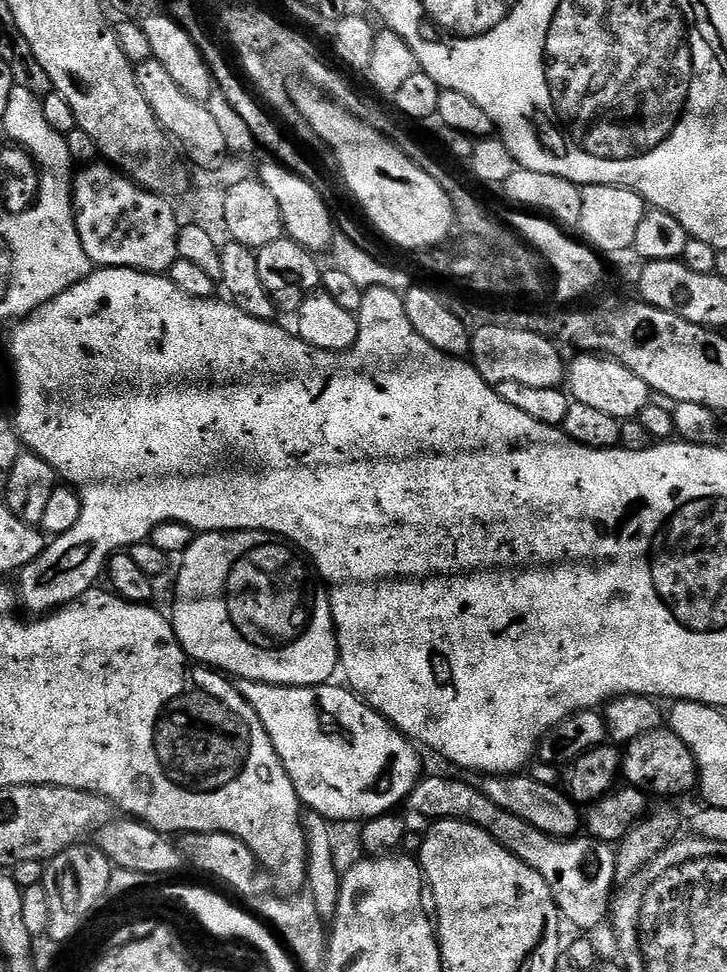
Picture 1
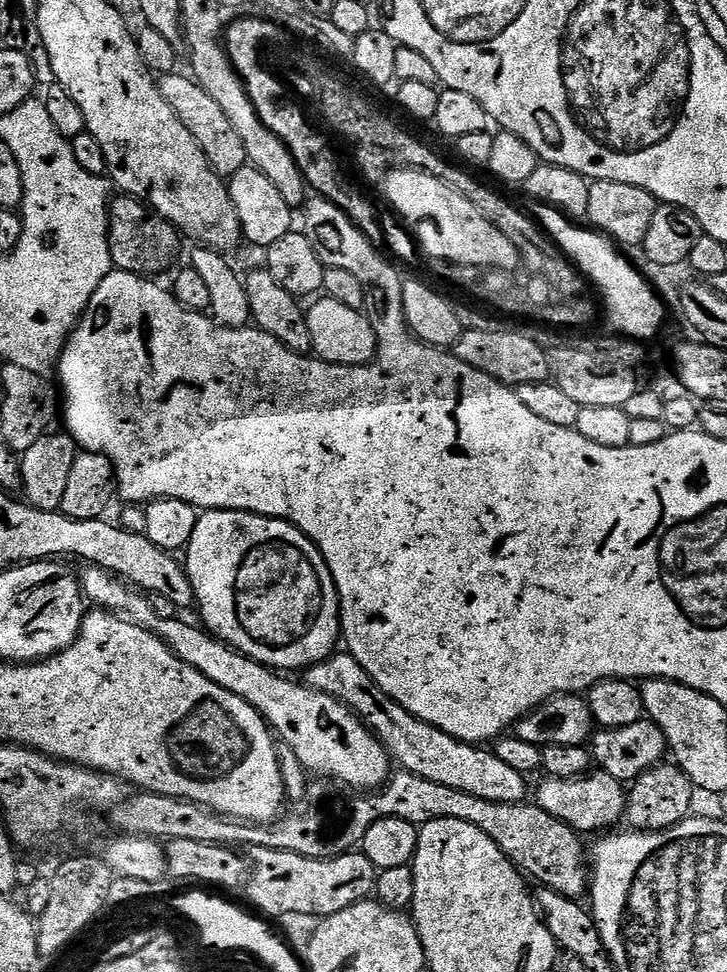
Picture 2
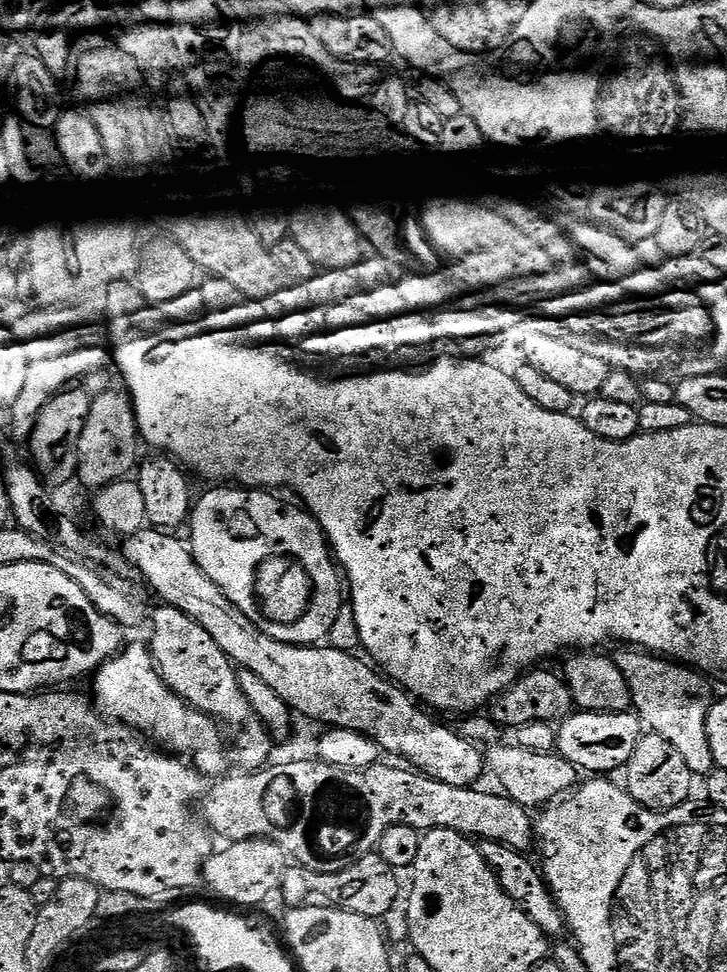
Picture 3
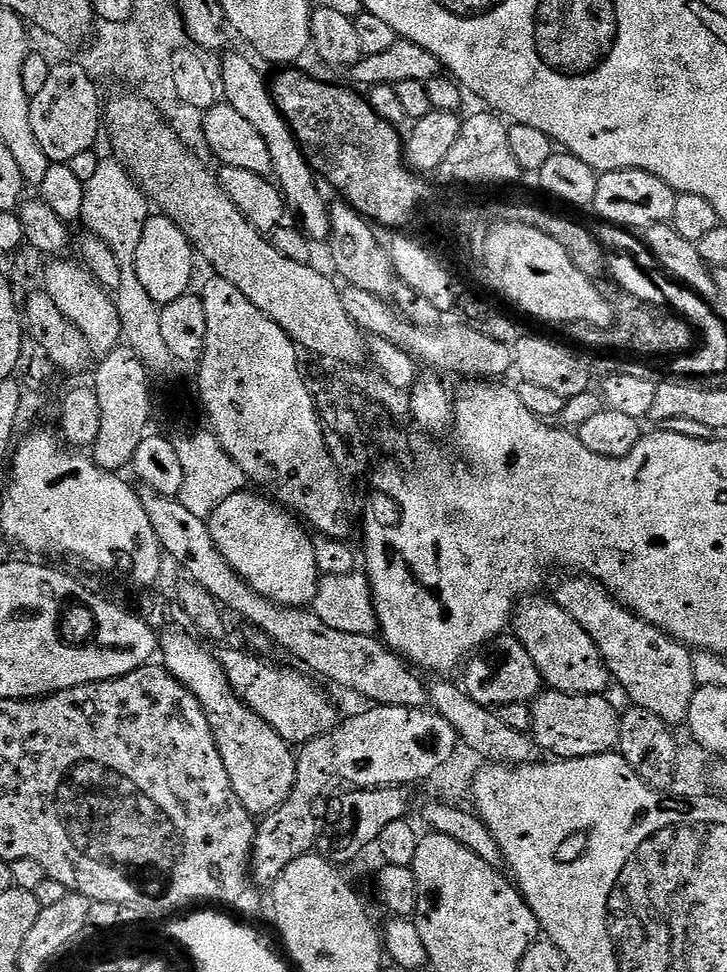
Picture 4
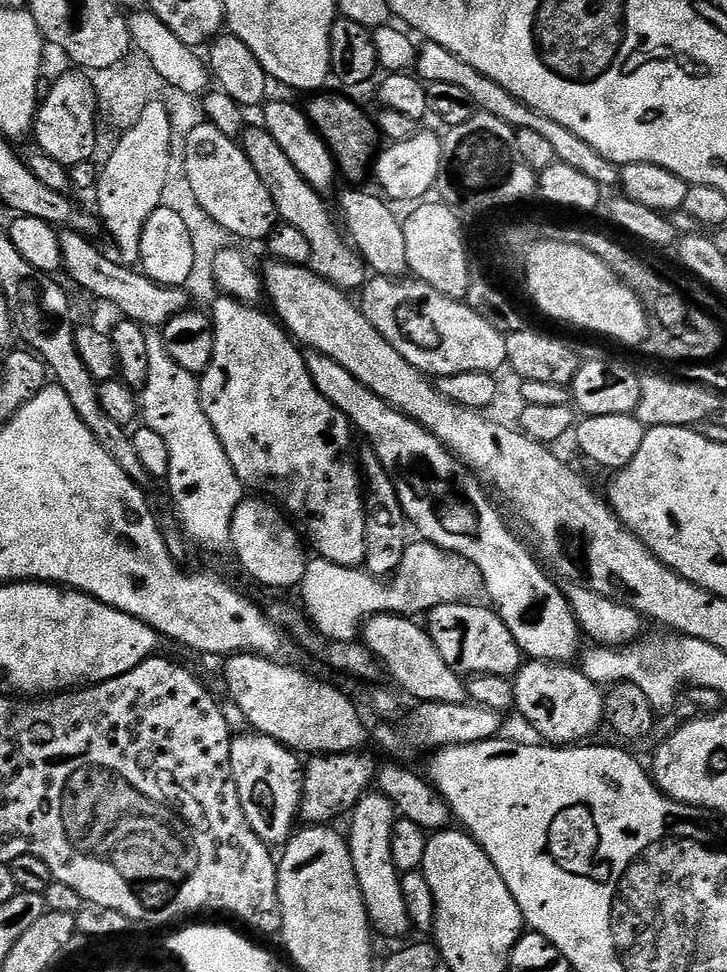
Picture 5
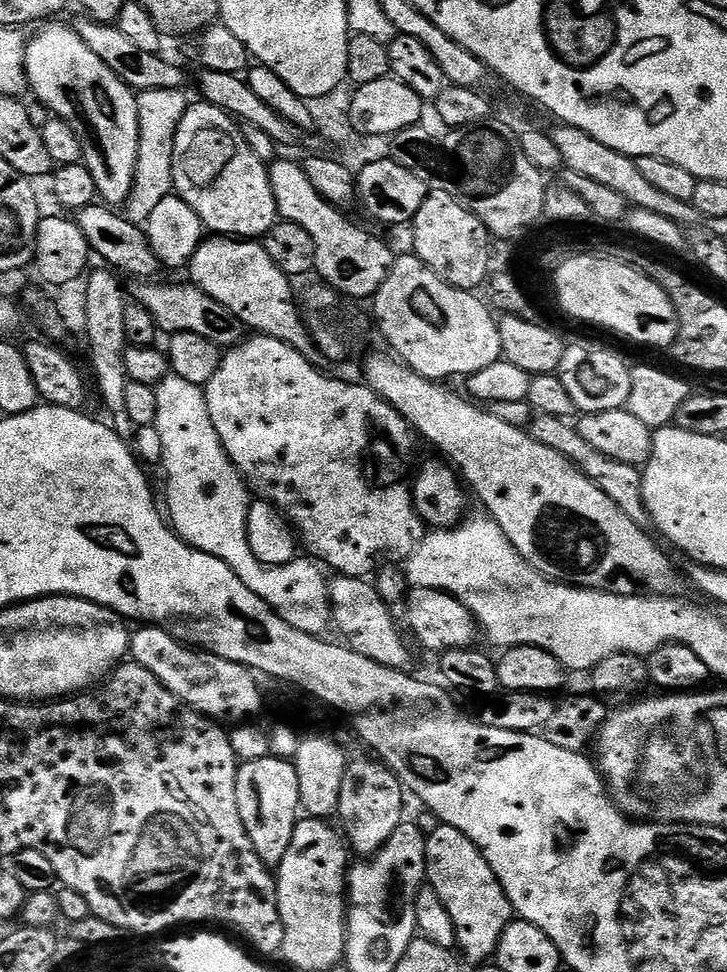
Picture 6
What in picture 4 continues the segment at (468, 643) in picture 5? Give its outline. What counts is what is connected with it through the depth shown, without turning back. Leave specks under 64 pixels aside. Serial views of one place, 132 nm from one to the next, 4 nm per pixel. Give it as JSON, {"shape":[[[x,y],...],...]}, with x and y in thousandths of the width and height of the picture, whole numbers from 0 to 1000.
{"shape":[[[689,652],[682,657],[673,658],[642,680],[637,691],[638,711],[664,728],[686,730],[703,723],[730,725],[751,708],[746,693],[740,693],[740,685],[735,685],[735,677],[724,673],[724,665],[718,665],[718,660],[707,652]]]}

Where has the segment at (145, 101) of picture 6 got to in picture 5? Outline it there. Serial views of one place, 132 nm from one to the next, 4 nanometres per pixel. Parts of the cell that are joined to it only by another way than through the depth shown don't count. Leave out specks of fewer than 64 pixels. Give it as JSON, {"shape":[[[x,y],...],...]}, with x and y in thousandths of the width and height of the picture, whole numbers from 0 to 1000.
{"shape":[[[216,101],[201,108],[188,126],[160,144],[151,165],[136,176],[129,193],[133,221],[146,239],[151,239],[165,260],[166,271],[184,274],[191,271],[197,235],[209,219],[221,211],[224,195],[234,183],[237,142],[232,108]]]}

